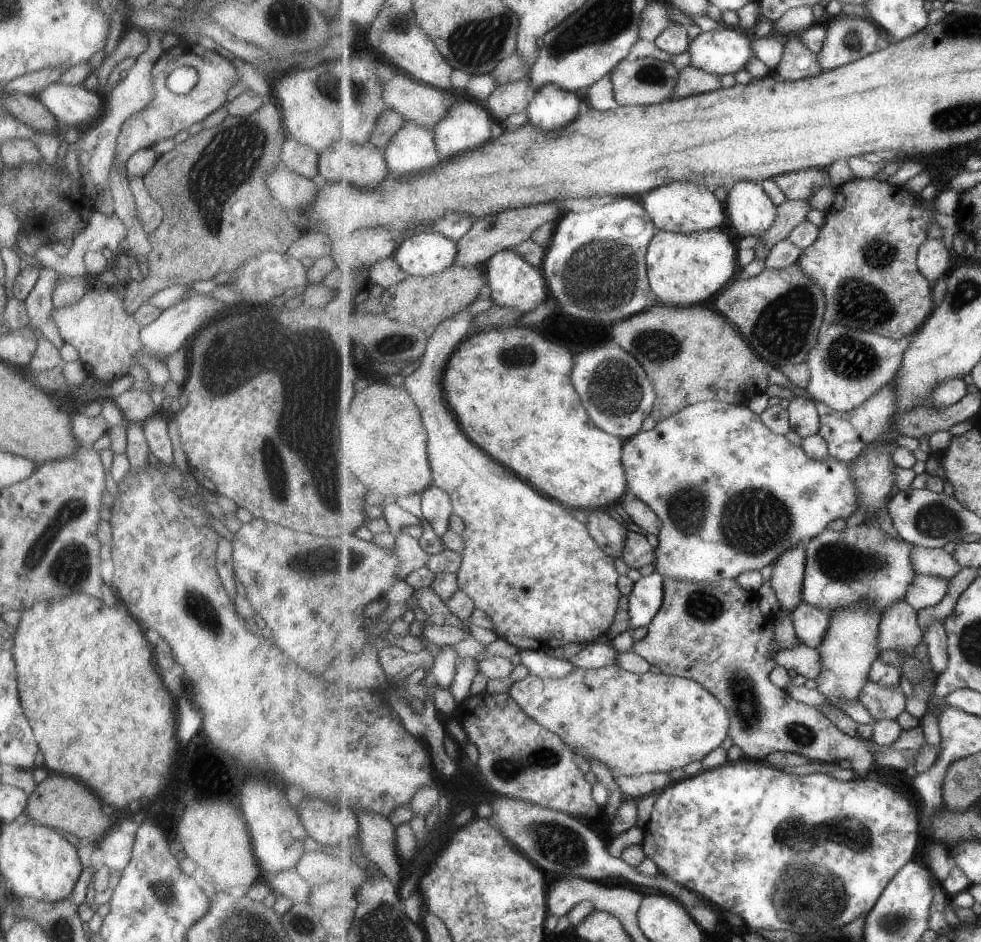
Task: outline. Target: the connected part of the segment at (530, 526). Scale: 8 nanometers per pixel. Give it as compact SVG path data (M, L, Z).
M469 308L443 320L431 333L427 350L420 359L418 369L405 379L395 380L404 386L423 415L423 424L429 430L429 456L433 469L435 487L449 493L454 504L454 514L464 523L462 540L463 566L457 576L461 591L475 601L476 608L483 610L493 623L493 631L501 639L521 650L547 651L567 644L597 643L605 636L619 610L621 590L617 588L619 574L615 562L591 536L590 528L574 515L571 507L549 500L542 493L523 482L517 474L495 462L479 446L475 446L461 426L457 424L453 412L447 406L443 392L443 376L457 346L467 338L473 324Z

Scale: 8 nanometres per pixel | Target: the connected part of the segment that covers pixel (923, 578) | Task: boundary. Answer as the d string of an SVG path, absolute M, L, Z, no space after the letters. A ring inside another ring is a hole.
M918 574L915 582L909 586L907 602L911 603L917 610L921 608L931 608L935 604L939 604L943 600L943 596L947 594L947 584L951 578L939 578L939 576L931 576L931 574Z

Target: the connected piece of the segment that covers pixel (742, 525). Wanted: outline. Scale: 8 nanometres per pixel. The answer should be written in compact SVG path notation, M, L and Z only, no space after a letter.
M713 400L689 405L677 414L658 422L653 430L641 430L635 436L626 439L622 450L622 461L626 468L629 495L651 505L664 522L658 536L659 545L656 548L656 569L664 579L679 578L679 580L717 583L723 579L736 579L743 572L761 570L777 562L779 556L791 550L793 546L806 545L814 536L829 528L829 524L834 521L850 518L859 508L859 494L857 494L857 484L851 476L851 468L853 468L851 463L833 457L817 460L809 456L802 446L793 444L787 436L769 430L762 421L762 416L753 412L751 407L745 404L734 405Z

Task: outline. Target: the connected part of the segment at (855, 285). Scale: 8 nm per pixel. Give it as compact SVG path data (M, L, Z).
M855 177L837 187L835 204L824 212L824 224L817 240L803 249L797 260L805 274L823 286L827 296L827 320L837 320L841 326L875 332L895 340L914 335L922 328L937 305L934 303L933 283L918 267L919 250L932 239L927 228L936 222L936 213L956 217L961 199L960 194L948 188L929 200L929 205L926 201L913 196L904 187L873 177Z

